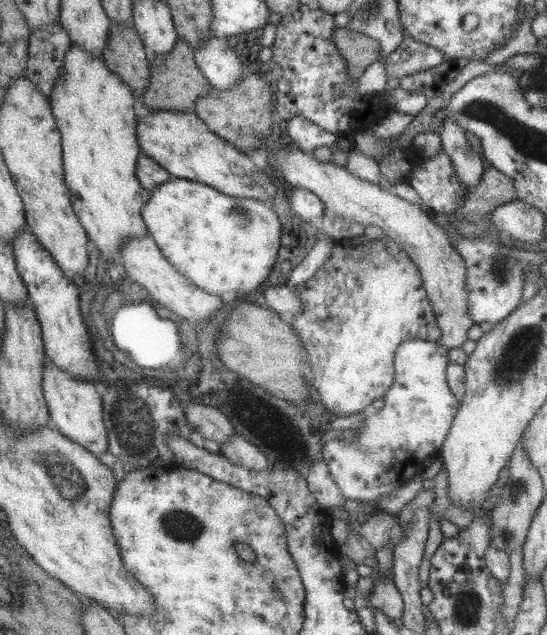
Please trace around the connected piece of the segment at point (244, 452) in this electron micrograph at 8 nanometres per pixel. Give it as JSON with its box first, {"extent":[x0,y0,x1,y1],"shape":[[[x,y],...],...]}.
{"extent":[219,438,267,470],"shape":[[[228,438],[228,442],[222,442],[219,448],[219,454],[225,456],[232,464],[244,466],[248,470],[264,470],[267,468],[264,454],[258,448],[246,442],[244,438]]]}

